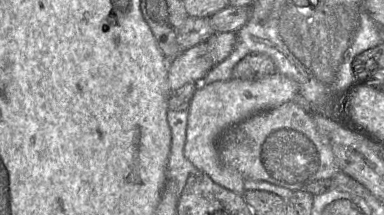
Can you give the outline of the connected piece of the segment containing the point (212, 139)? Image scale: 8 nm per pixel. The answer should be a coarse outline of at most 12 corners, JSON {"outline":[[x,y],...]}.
{"outline":[[275,72],[256,81],[197,84],[184,155],[242,195],[244,177],[223,164],[230,127],[294,101],[299,85]]}

